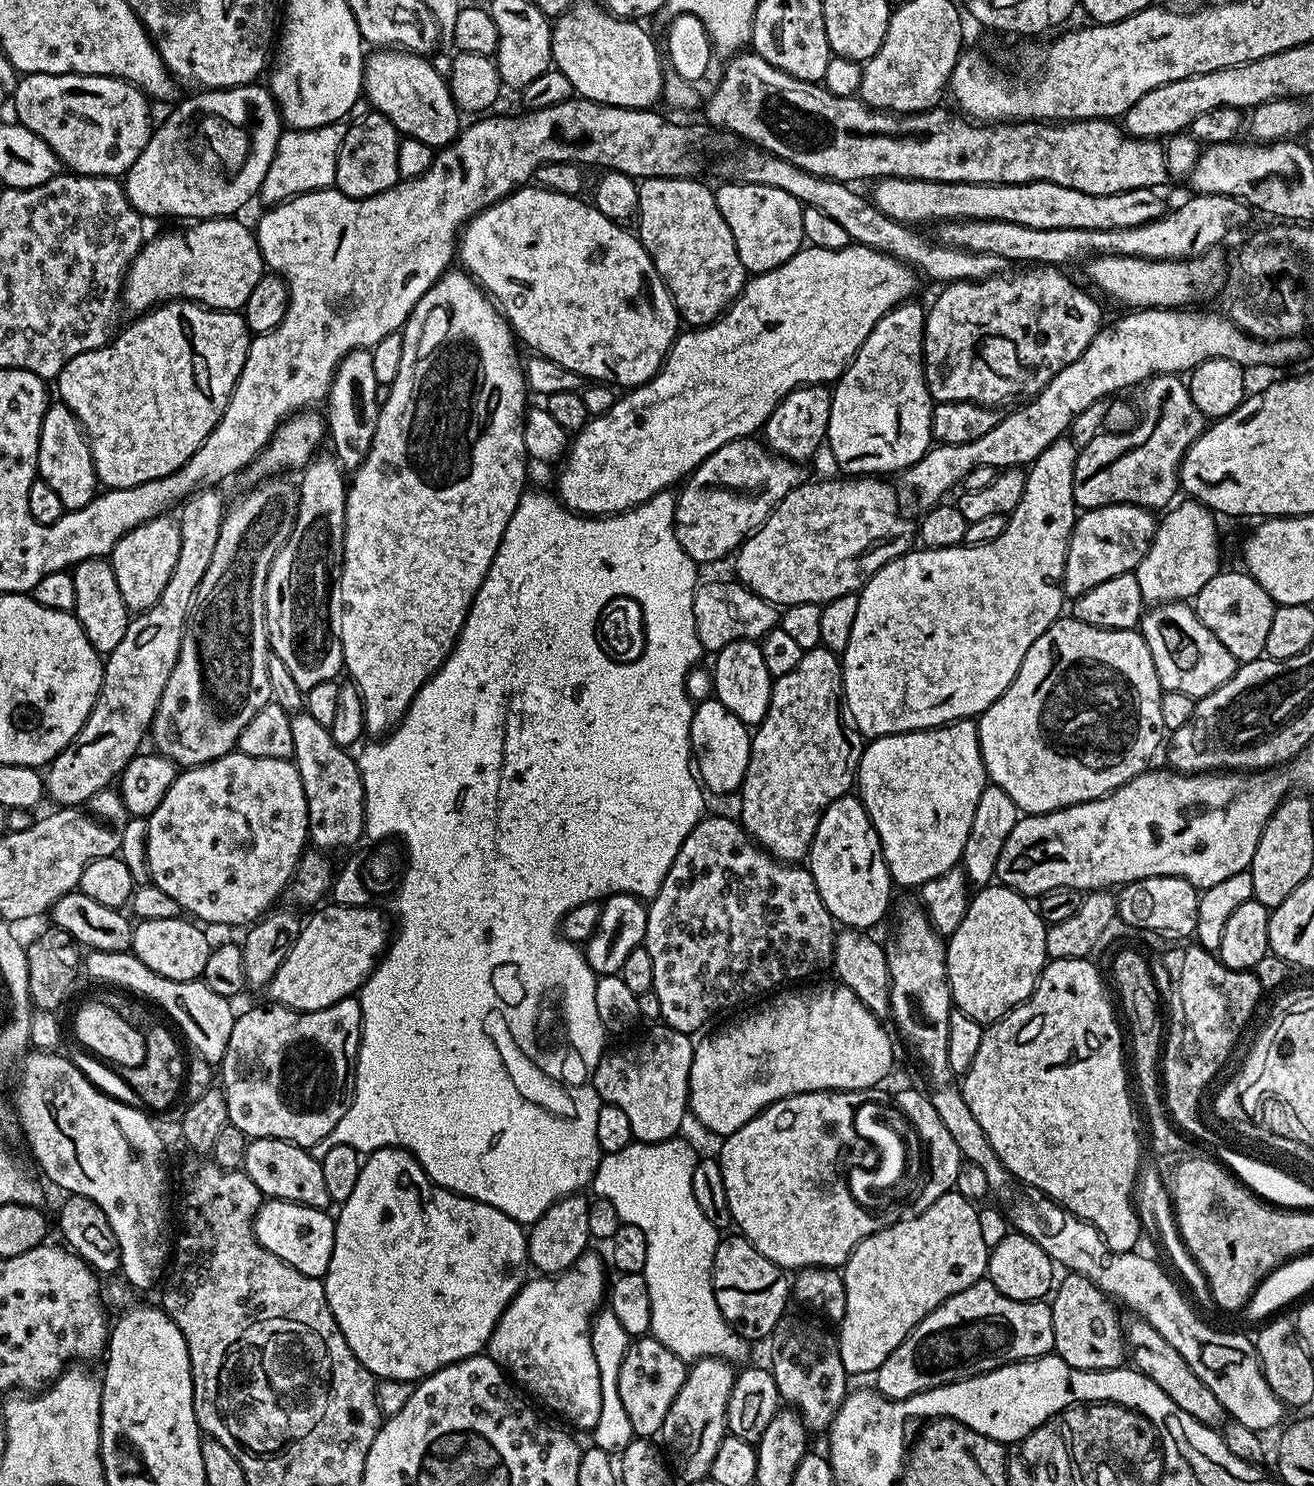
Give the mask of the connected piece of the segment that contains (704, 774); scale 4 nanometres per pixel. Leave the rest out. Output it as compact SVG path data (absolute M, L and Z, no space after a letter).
M709 698L699 701L692 711L691 744L696 772L703 787L709 793L735 793L744 781L749 765L752 745L749 727L726 710L720 700Z

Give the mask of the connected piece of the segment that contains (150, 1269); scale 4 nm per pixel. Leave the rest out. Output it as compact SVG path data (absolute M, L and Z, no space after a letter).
M32 1050L19 1061L20 1077L16 1080L16 1092L14 1088L14 1111L16 1119L20 1121L20 1131L23 1139L28 1139L28 1148L32 1151L32 1156L36 1159L38 1167L44 1171L43 1179L49 1185L57 1184L61 1188L61 1193L90 1198L106 1214L106 1219L110 1222L110 1227L114 1229L114 1234L118 1237L120 1247L120 1272L128 1279L128 1284L132 1288L152 1288L161 1283L166 1269L170 1264L170 1257L174 1252L174 1224L168 1221L168 1168L164 1165L164 1140L160 1137L158 1129L152 1125L153 1117L149 1115L143 1107L135 1103L123 1104L120 1100L115 1100L112 1096L107 1096L100 1088L95 1088L90 1081L84 1077L84 1072L80 1068L75 1068L66 1057L60 1056L56 1052L42 1052Z

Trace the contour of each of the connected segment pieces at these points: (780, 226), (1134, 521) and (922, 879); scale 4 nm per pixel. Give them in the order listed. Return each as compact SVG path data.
M724 182L719 186L721 188L715 189L718 210L722 210L722 218L726 218L726 226L730 226L734 234L738 258L742 258L745 273L774 270L805 247L802 230L805 205L800 204L794 194L786 194L786 190L778 190L774 186L739 182Z
M1111 504L1081 511L1076 517L1064 567L1065 597L1075 598L1102 582L1110 582L1110 578L1118 578L1118 574L1135 572L1146 550L1150 550L1157 523L1157 517L1149 509L1136 504Z
M972 718L956 720L940 728L923 728L920 732L878 736L865 743L855 787L882 842L882 854L893 885L916 890L961 863L978 797L989 783L988 771L982 762L980 730Z

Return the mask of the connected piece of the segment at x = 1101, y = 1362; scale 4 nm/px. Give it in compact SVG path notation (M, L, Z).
M1075 1274L1065 1277L1061 1284L1059 1281L1055 1285L1050 1300L1054 1318L1055 1355L1061 1356L1071 1368L1083 1372L1121 1367L1126 1360L1126 1328L1123 1323L1120 1325L1117 1305L1090 1278Z

